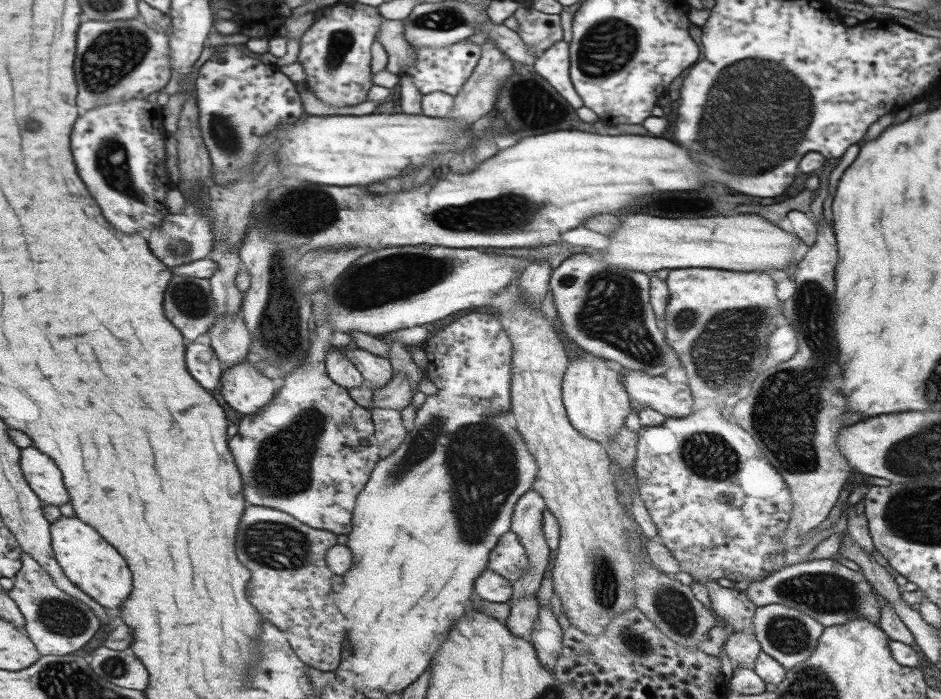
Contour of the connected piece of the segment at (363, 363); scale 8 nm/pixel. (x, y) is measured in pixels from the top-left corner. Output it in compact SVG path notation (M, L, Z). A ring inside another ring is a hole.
M349 344L344 353L362 372L365 382L374 388L384 386L391 378L393 365L389 358L374 355L366 349L358 349L354 344Z

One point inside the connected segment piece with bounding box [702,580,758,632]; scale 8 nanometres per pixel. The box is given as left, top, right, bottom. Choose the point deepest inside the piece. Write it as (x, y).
(732, 605)

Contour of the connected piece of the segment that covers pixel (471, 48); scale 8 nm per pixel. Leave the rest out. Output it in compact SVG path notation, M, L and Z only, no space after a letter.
M468 39L460 40L452 46L440 48L438 46L432 48L431 46L411 46L418 54L418 61L414 66L410 66L406 70L406 74L410 74L412 80L416 80L418 90L424 95L430 92L445 92L449 95L458 95L465 86L464 82L471 78L475 71L476 64L481 60L480 48L478 44L468 41Z

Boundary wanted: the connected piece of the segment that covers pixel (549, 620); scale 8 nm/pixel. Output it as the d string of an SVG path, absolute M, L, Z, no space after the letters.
M550 606L539 607L539 615L529 638L536 648L541 664L544 664L545 668L552 672L564 644L563 630L552 614Z

